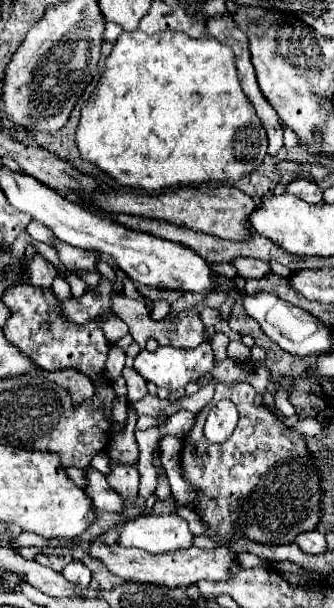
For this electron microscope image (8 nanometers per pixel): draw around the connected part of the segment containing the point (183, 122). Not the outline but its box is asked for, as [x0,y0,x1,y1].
[76,30,266,192]

